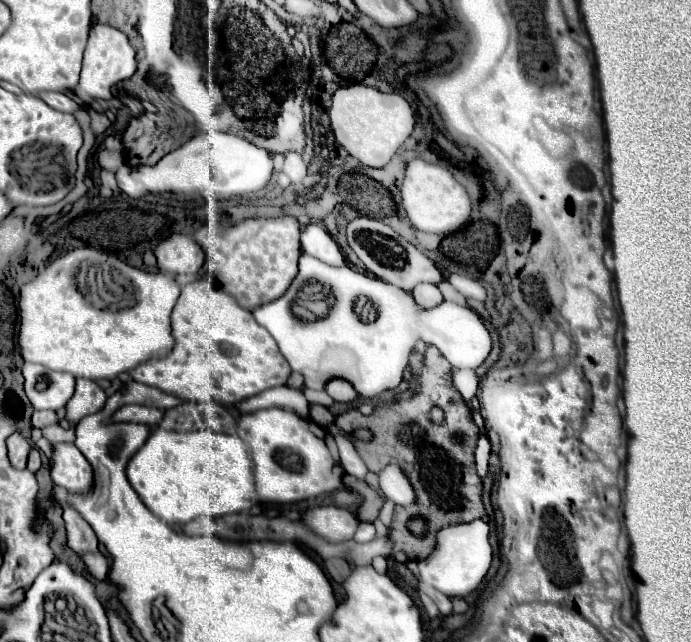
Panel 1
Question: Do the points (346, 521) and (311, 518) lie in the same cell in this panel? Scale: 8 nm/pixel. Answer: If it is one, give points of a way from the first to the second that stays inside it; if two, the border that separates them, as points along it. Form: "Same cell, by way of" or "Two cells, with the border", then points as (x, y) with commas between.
Same cell, by way of (321, 525)

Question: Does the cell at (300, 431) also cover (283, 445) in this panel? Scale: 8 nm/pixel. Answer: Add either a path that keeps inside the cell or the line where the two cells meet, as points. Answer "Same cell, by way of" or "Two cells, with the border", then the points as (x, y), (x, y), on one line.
Same cell, by way of (289, 441)

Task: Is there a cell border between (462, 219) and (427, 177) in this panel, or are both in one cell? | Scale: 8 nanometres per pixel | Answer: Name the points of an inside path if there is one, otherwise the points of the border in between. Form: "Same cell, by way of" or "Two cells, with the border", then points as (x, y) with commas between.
Same cell, by way of (437, 202)

